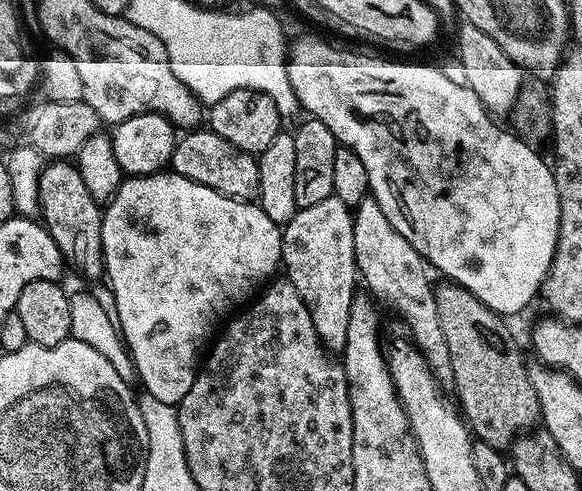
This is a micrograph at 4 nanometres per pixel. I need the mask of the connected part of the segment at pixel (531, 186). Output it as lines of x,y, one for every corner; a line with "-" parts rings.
298,38
293,39
288,50
288,80
298,97
301,109
311,118
318,118
332,132
332,136
341,145
352,148
356,156
364,163
364,168
368,172
368,184
370,194
378,203
380,208
384,208
384,216
392,220
392,228
420,252
427,264
435,271
438,270
443,275
443,279
452,281
457,286
468,288
476,300
480,300
492,312
503,316
518,314
530,301
539,297
542,281
550,273
552,256
556,252
556,240
558,239
558,229
560,228
560,196
556,196
556,180
551,163
546,162
533,150
531,143
525,137
511,132
509,129
501,130
493,122
491,111
486,109
486,105
478,99
476,92
472,92
469,86
452,84
448,76
437,65
417,66
414,62
389,62
386,58
369,58
366,54
353,54
350,50
341,50
338,46
333,46
330,42
325,42
322,38

